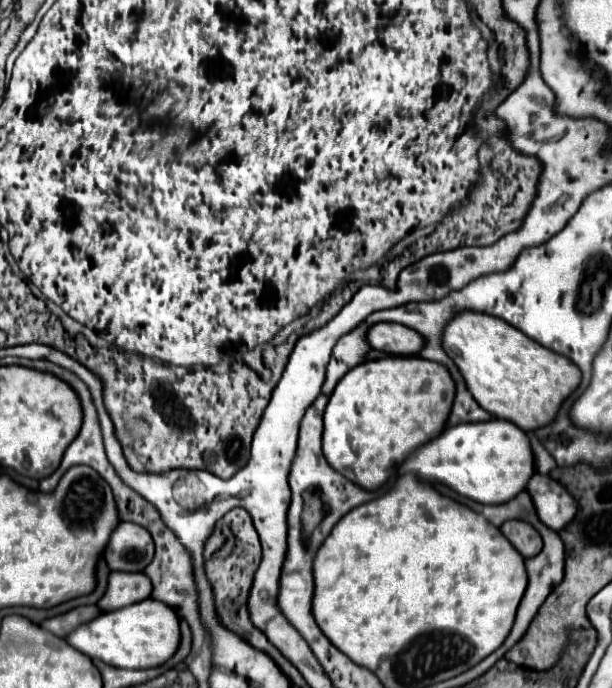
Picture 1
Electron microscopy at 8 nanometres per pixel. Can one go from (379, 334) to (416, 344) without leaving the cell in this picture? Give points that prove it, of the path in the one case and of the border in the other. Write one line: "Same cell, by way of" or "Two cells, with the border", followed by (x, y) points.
Same cell, by way of (398, 336)

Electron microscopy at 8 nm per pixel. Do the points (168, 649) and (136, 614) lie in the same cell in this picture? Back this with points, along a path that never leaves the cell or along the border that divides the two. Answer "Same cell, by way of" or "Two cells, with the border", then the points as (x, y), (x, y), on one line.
Same cell, by way of (165, 648), (157, 635)

